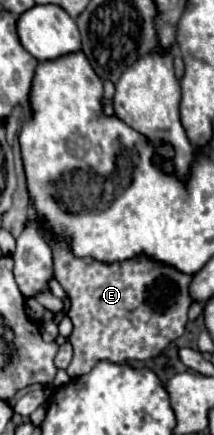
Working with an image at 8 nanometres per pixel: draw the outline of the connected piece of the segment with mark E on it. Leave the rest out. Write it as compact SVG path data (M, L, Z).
M43 220L37 232L53 252L53 274L69 298L67 316L73 322L73 332L69 336L73 344L73 360L67 368L69 378L89 374L101 360L111 364L145 362L183 336L187 310L193 304L189 292L191 274L179 272L175 266L145 254L111 264L93 258L79 260L69 248L71 240L45 228Z

